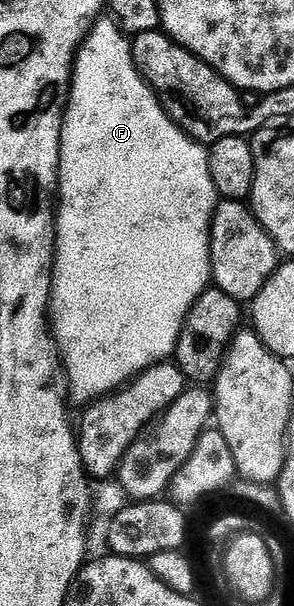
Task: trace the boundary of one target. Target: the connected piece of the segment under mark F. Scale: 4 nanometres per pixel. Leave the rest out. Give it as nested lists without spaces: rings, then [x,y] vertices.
[[[101,18],[94,23],[93,28],[89,31],[88,36],[77,49],[77,58],[73,62],[73,78],[69,85],[69,99],[65,105],[65,120],[61,124],[61,153],[59,154],[59,170],[57,171],[57,196],[59,199],[55,204],[55,215],[57,218],[57,254],[53,257],[53,298],[51,301],[51,327],[53,335],[57,341],[57,347],[61,349],[61,359],[65,366],[65,374],[69,378],[69,386],[71,396],[74,401],[85,400],[84,402],[92,402],[102,396],[107,396],[111,392],[116,392],[118,388],[125,387],[134,376],[141,375],[155,364],[168,361],[170,357],[176,353],[177,339],[181,333],[183,322],[187,318],[187,314],[191,310],[191,306],[199,298],[199,294],[203,294],[206,288],[211,284],[211,269],[209,266],[209,231],[213,225],[213,211],[217,209],[219,197],[215,190],[215,182],[211,182],[211,170],[209,169],[209,153],[206,145],[199,144],[192,140],[176,124],[175,121],[166,112],[165,107],[161,105],[157,99],[156,92],[149,87],[145,77],[142,76],[140,70],[137,69],[137,62],[133,57],[133,40],[123,31],[121,25],[116,19]]]

